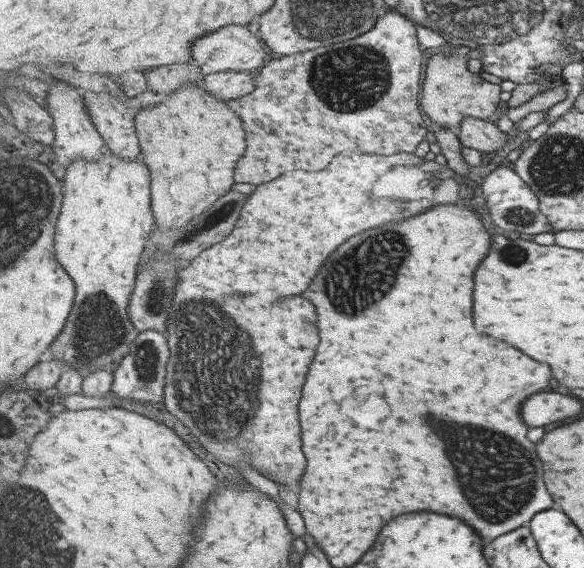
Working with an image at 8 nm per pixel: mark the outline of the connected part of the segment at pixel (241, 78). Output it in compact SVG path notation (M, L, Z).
M231 70L205 76L205 88L207 92L215 94L215 98L221 98L230 102L235 98L247 96L257 88L255 86L255 74L249 70Z

